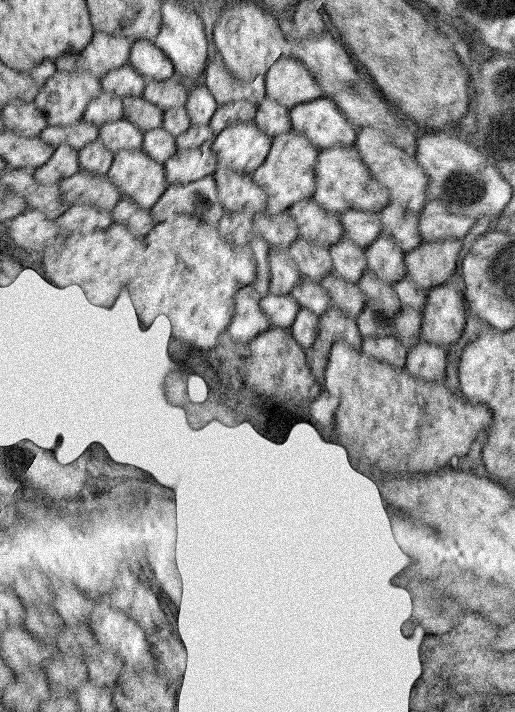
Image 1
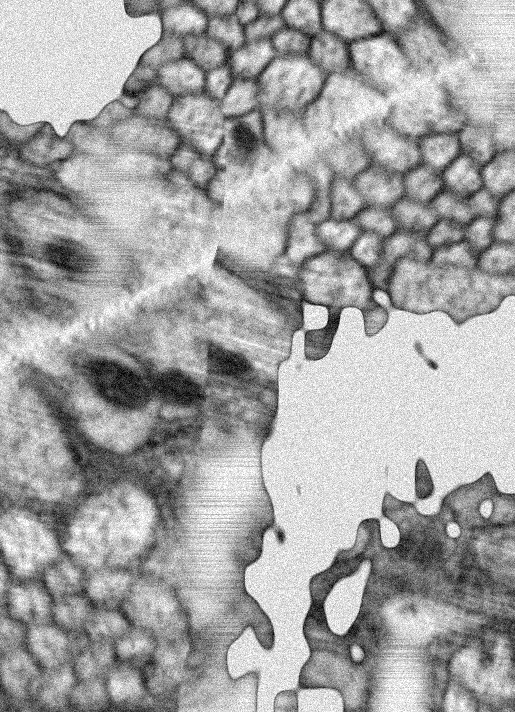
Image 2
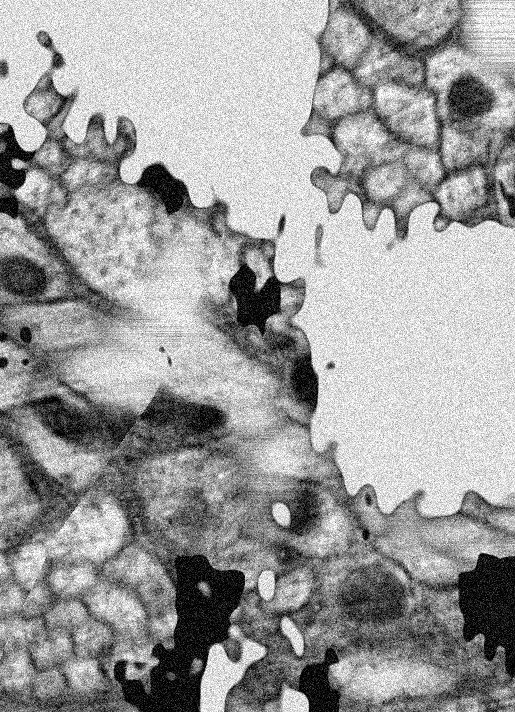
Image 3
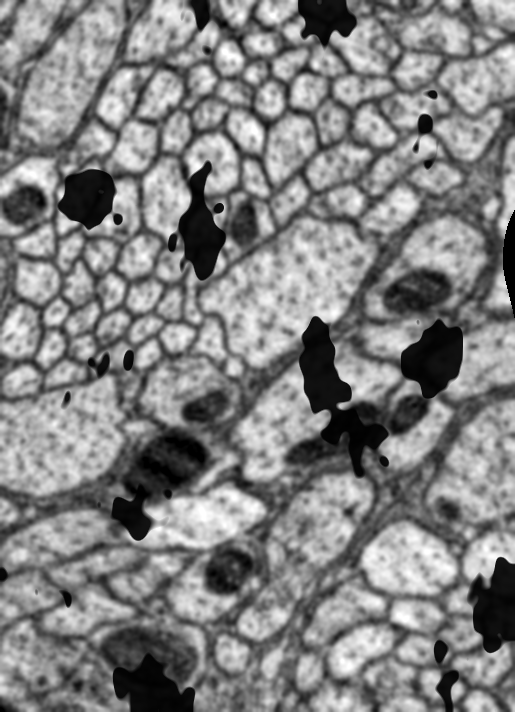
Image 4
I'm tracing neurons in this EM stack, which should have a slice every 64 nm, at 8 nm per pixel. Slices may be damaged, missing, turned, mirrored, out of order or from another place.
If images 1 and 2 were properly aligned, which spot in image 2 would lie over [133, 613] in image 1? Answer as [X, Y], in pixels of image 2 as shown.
[164, 570]

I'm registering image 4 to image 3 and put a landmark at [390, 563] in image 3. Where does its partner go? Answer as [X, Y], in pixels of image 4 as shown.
[117, 625]

